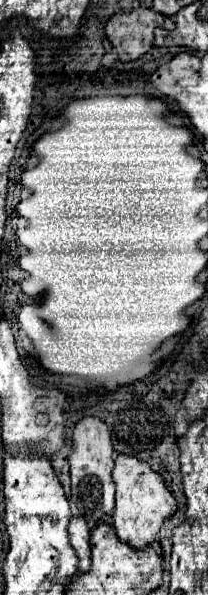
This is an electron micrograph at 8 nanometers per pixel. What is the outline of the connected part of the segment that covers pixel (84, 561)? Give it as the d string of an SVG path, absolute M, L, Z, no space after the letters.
M83 515L71 517L69 527L67 527L69 539L73 549L77 551L79 557L79 571L85 573L91 567L91 547L89 547L89 521Z

